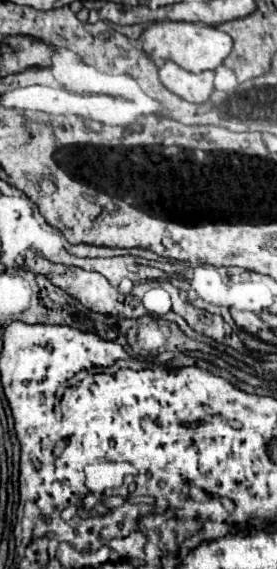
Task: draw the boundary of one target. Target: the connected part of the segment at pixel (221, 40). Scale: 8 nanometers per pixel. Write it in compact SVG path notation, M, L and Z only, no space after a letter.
M161 21L147 27L147 31L141 35L141 47L155 61L173 61L185 71L201 73L201 71L213 71L225 61L225 57L233 49L233 39L227 33L219 31L217 27L205 23Z

